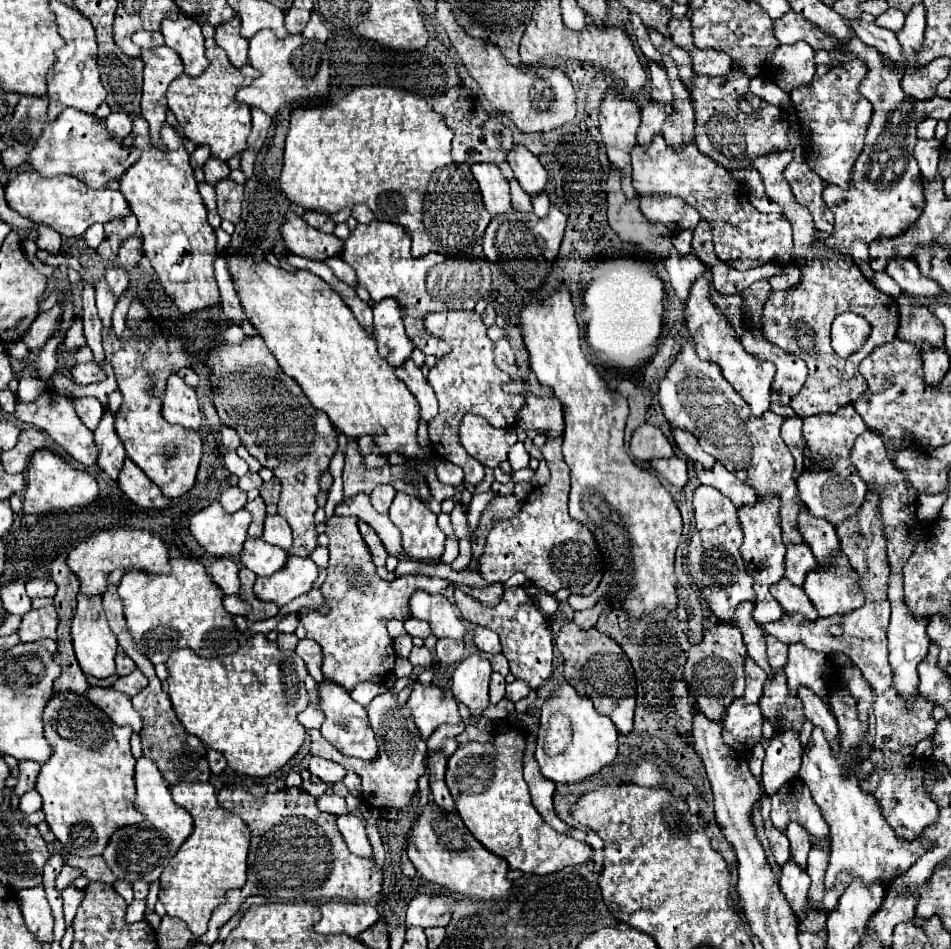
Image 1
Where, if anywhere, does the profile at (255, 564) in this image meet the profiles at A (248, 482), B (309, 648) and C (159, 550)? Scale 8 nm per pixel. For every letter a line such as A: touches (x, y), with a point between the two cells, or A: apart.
A: apart
B: apart
C: apart

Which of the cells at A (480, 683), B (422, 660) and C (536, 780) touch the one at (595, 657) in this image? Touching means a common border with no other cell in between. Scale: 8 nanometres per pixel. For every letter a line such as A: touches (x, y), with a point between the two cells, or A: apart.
A: apart
B: apart
C: apart

